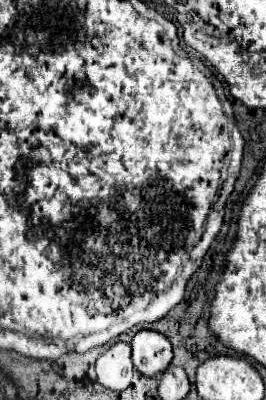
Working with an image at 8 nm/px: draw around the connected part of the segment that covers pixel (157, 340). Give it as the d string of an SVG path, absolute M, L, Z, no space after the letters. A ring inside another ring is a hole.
M138 331L132 339L132 359L140 373L148 377L160 375L172 361L172 345L158 331Z

